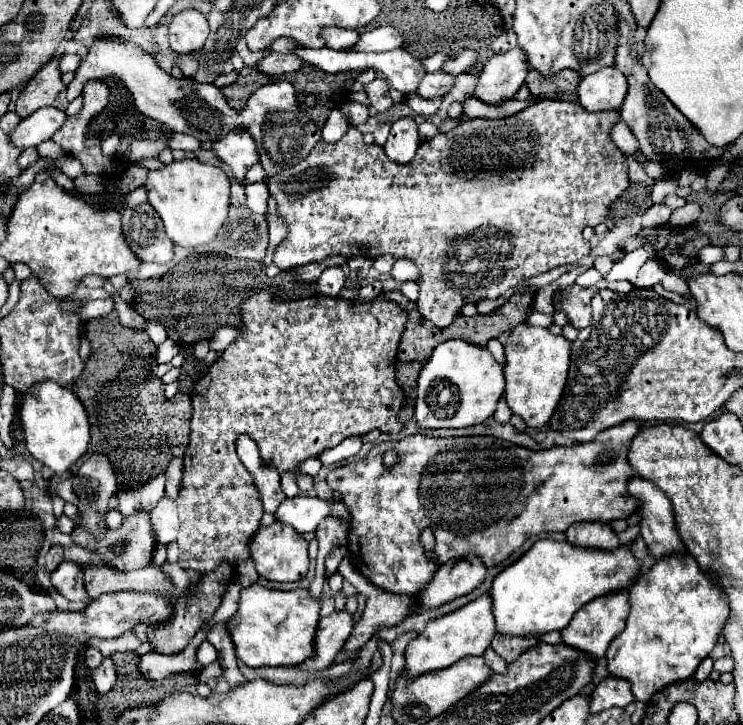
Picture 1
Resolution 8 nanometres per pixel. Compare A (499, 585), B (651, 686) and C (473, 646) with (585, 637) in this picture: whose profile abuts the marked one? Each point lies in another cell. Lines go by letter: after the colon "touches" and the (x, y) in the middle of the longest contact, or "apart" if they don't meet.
A: touches (590, 601)
B: touches (625, 623)
C: apart

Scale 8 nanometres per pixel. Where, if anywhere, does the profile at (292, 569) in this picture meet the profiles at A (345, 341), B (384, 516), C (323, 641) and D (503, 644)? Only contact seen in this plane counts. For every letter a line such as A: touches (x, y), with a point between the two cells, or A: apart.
A: touches (250, 539)
B: apart
C: apart
D: apart

